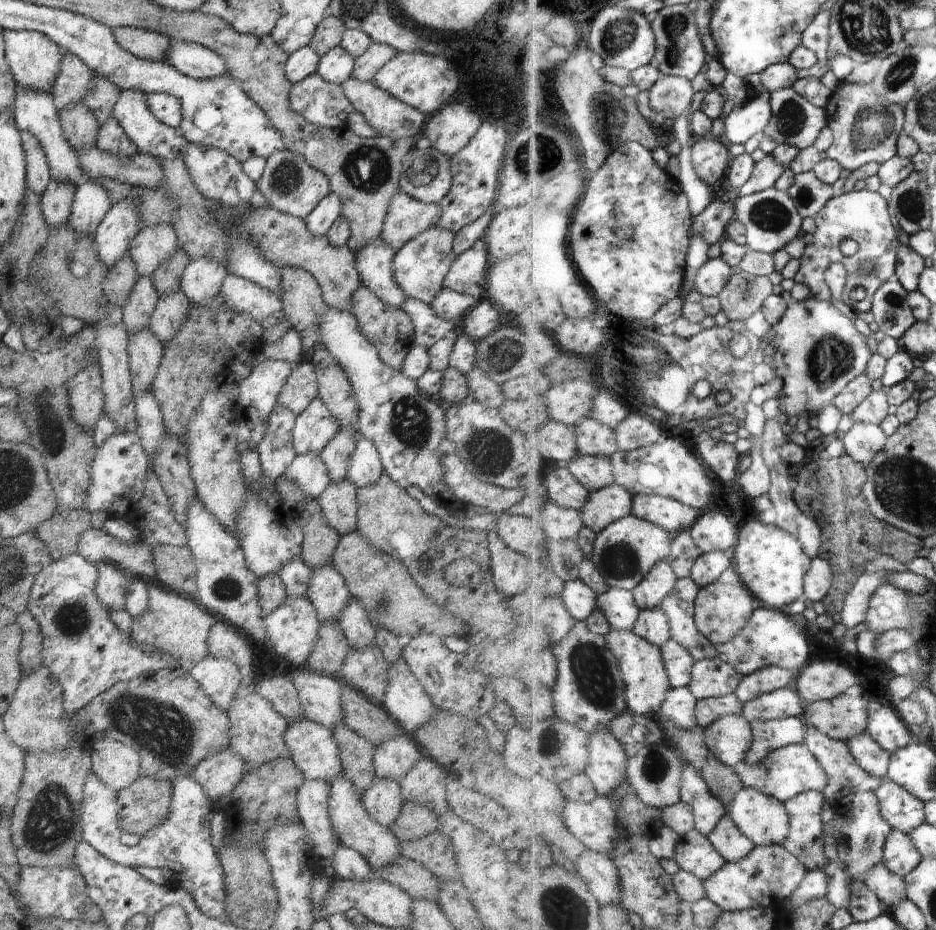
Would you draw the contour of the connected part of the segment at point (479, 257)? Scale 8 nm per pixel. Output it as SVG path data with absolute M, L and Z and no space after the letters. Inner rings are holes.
M469 248L456 257L448 274L444 277L443 288L460 294L468 294L476 300L483 299L486 292L486 275L490 258L486 250Z

